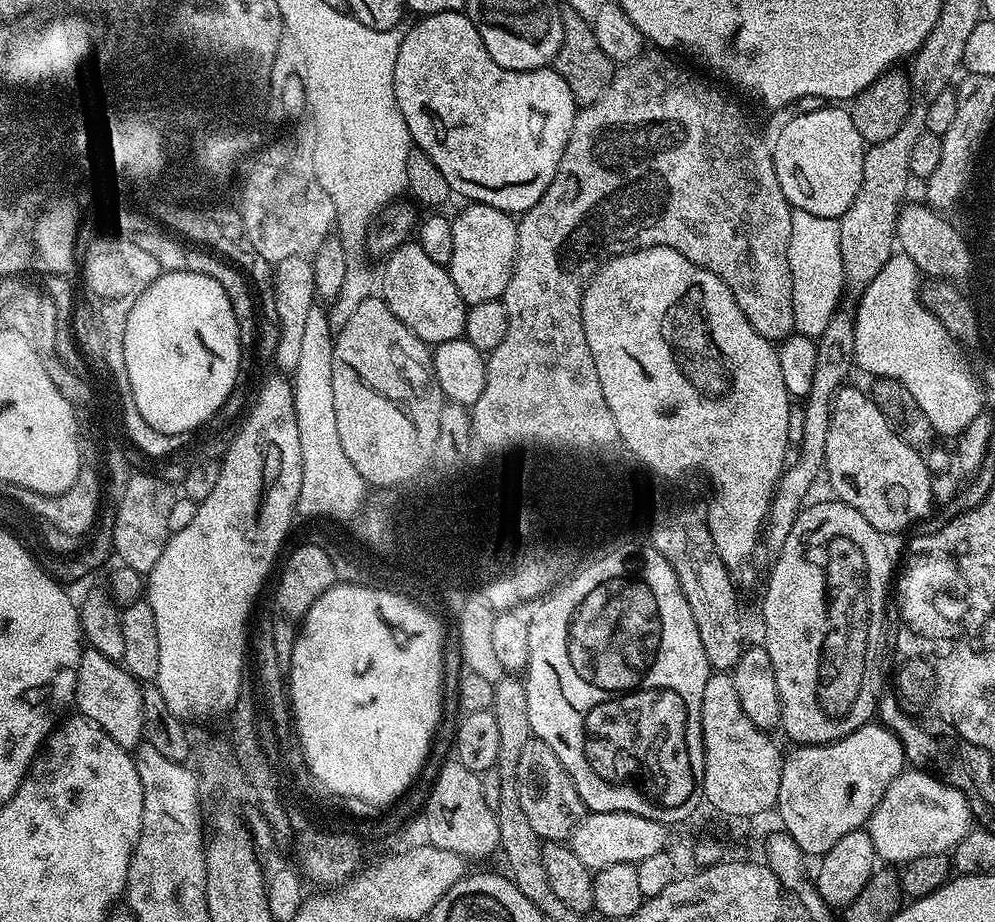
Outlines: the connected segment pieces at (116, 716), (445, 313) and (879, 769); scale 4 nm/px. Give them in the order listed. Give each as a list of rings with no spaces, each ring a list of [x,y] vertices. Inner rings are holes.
[[[85,647],[80,653],[74,704],[80,707],[79,715],[110,734],[118,746],[132,750],[145,739],[141,681],[135,680],[123,663],[106,658],[106,654],[98,654],[93,648]]]
[[[418,242],[403,243],[387,253],[386,259],[384,277],[381,280],[379,277],[378,288],[398,319],[429,346],[461,339],[468,308],[458,294],[447,267],[432,261]]]
[[[869,722],[854,730],[846,738],[833,744],[806,744],[791,749],[793,752],[783,757],[782,778],[778,786],[775,811],[780,812],[783,831],[794,840],[804,852],[805,857],[824,856],[838,838],[859,832],[869,823],[872,812],[882,802],[887,788],[896,776],[905,771],[904,747],[899,738],[879,722]]]

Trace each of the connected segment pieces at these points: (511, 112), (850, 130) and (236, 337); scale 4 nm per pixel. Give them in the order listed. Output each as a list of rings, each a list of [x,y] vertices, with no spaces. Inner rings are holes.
[[[460,10],[455,12],[434,12],[425,15],[411,29],[404,33],[404,41],[398,50],[398,58],[394,62],[394,94],[398,110],[402,110],[402,118],[406,118],[406,126],[412,135],[415,147],[420,148],[442,170],[446,182],[458,197],[465,196],[465,201],[494,206],[509,214],[523,214],[534,207],[538,198],[550,186],[554,174],[558,170],[558,162],[562,162],[562,150],[566,150],[566,142],[570,138],[570,130],[576,121],[578,105],[570,94],[570,86],[562,82],[562,78],[551,67],[535,68],[529,72],[510,70],[510,74],[502,74],[502,92],[492,98],[492,110],[482,114],[482,120],[460,120],[458,128],[442,128],[442,124],[428,124],[428,120],[416,120],[414,114],[414,96],[412,96],[412,78],[420,68],[422,52],[426,58],[432,50],[442,48],[446,42],[458,42],[464,36],[472,36],[475,27],[470,18]]]
[[[829,106],[814,110],[814,114],[801,112],[793,117],[793,120],[788,120],[781,126],[780,133],[776,136],[776,144],[771,145],[772,161],[776,167],[778,182],[782,186],[782,194],[793,209],[836,220],[854,202],[858,186],[862,186],[865,142],[851,121],[850,112],[843,107]]]
[[[164,272],[157,275],[136,296],[126,318],[124,354],[134,402],[153,430],[166,435],[196,430],[227,402],[242,363],[240,327],[226,290],[218,286],[214,278],[201,272]]]

